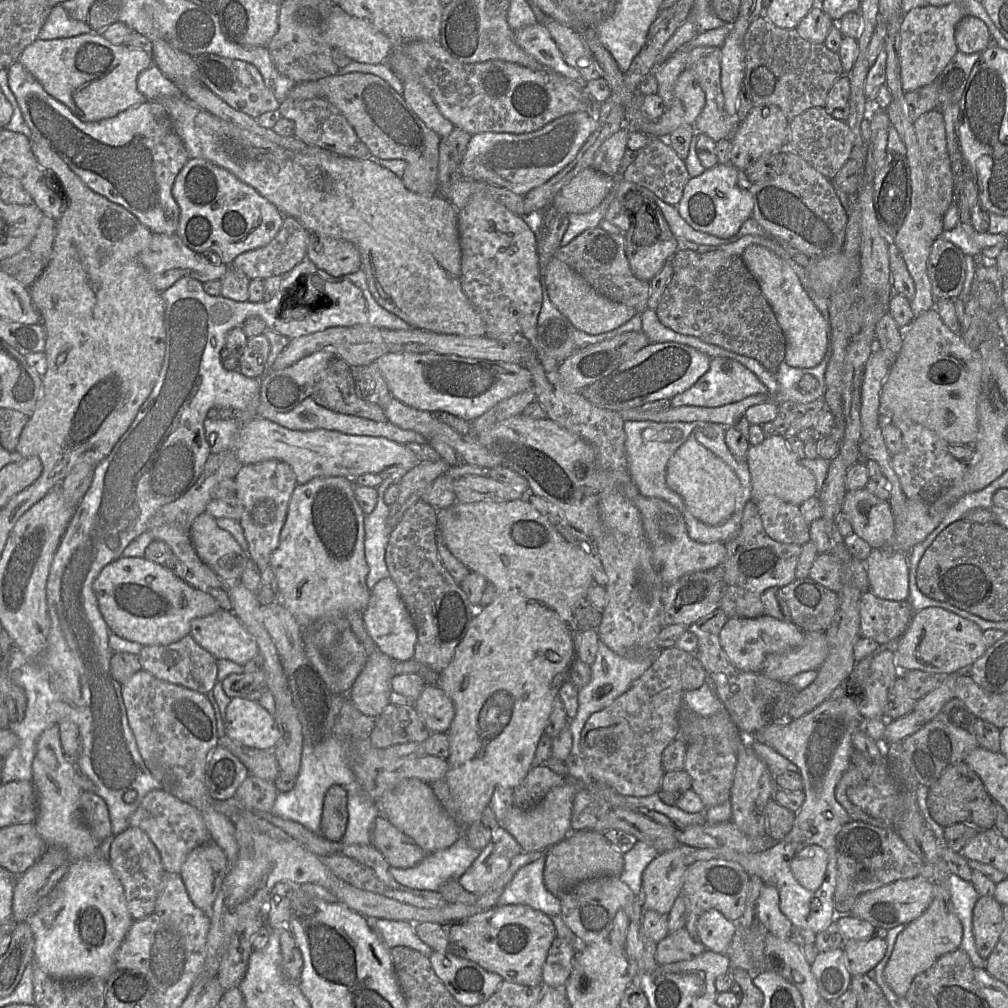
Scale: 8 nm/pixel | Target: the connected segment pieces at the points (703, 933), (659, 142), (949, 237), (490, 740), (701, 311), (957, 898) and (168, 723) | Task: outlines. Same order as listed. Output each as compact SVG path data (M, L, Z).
M719 911L704 912L697 921L699 941L707 950L726 955L737 923L726 919Z
M651 138L647 146L638 152L637 159L621 177L628 182L649 189L665 203L678 206L682 199L684 188L690 180L685 161L678 156L667 139L664 138Z
M961 223L952 230L943 230L938 237L953 243L968 256L980 255L983 249L1006 241L1004 234L977 232L971 224Z
M480 501L467 504L454 502L451 506L437 511L437 530L449 551L470 571L483 576L487 580L487 584L493 584L496 589L494 601L484 608L478 608L474 613L465 636L457 645L449 665L438 675L437 681L437 685L452 700L455 707L455 716L447 731L449 769L444 779L450 788L459 812L459 822L468 827L480 819L484 809L490 805L492 794L497 787L514 789L535 765L536 748L540 738L545 733L554 700L558 697L561 686L569 680L571 665L578 658L579 634L581 631L574 621L573 607L577 601L586 598L594 584L594 579L589 560L568 544L549 520L528 501Z
M679 249L671 258L671 262L673 275L656 309L660 322L677 333L695 336L705 343L754 358L770 372L777 372L780 364L785 362L785 334L757 280L742 257L722 251L699 253L690 249Z
M956 874L948 876L947 886L954 912L963 928L960 948L968 954L974 968L985 969L986 961L977 953L973 934L973 909L980 896L970 881L965 881Z
M141 669L125 683L121 684L121 692L128 723L146 767L161 784L162 790L193 806L200 813L211 839L223 849L229 864L232 863L238 854L235 827L228 818L215 810L213 806L215 799L212 799L209 795L205 780L209 755L219 745L220 741L217 733L215 712L211 702L205 694L160 680L144 669Z

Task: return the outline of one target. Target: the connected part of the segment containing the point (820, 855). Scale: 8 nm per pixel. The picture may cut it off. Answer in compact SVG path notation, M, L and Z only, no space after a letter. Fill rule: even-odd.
M809 845L794 856L791 871L800 885L815 892L825 879L827 864L826 851L821 846Z

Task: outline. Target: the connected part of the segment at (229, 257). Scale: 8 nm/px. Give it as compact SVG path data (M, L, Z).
M189 158L177 174L172 195L180 208L176 234L199 254L214 252L230 266L241 253L269 244L284 222L277 207L230 171L203 158Z

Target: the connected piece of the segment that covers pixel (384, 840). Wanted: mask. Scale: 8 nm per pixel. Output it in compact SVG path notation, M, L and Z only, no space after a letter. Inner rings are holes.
M383 815L375 819L371 845L383 854L390 866L397 868L414 867L428 855Z

